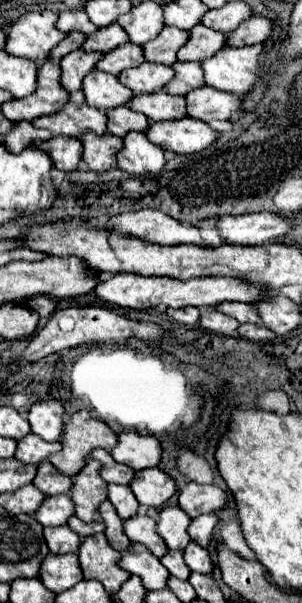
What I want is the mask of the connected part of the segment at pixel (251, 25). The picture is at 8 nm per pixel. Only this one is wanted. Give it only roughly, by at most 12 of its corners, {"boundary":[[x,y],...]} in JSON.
{"boundary":[[252,17],[228,35],[230,47],[264,43],[272,19]]}

